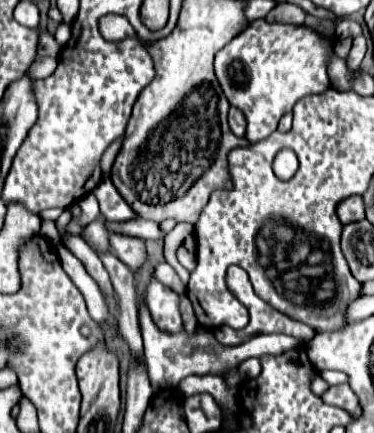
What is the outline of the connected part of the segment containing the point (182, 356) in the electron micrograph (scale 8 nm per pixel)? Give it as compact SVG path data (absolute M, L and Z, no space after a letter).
M144 303L140 305L138 315L140 315L140 331L142 331L142 339L144 339L144 359L148 365L148 375L150 375L154 391L158 391L160 387L176 387L188 375L224 377L226 373L230 373L234 367L238 367L238 363L242 363L248 357L282 355L284 351L304 345L302 339L294 339L294 337L286 337L286 335L258 335L246 343L226 347L226 345L218 343L214 333L210 329L204 329L202 325L198 325L192 335L186 333L185 330L180 333L166 333L166 331L158 329Z

